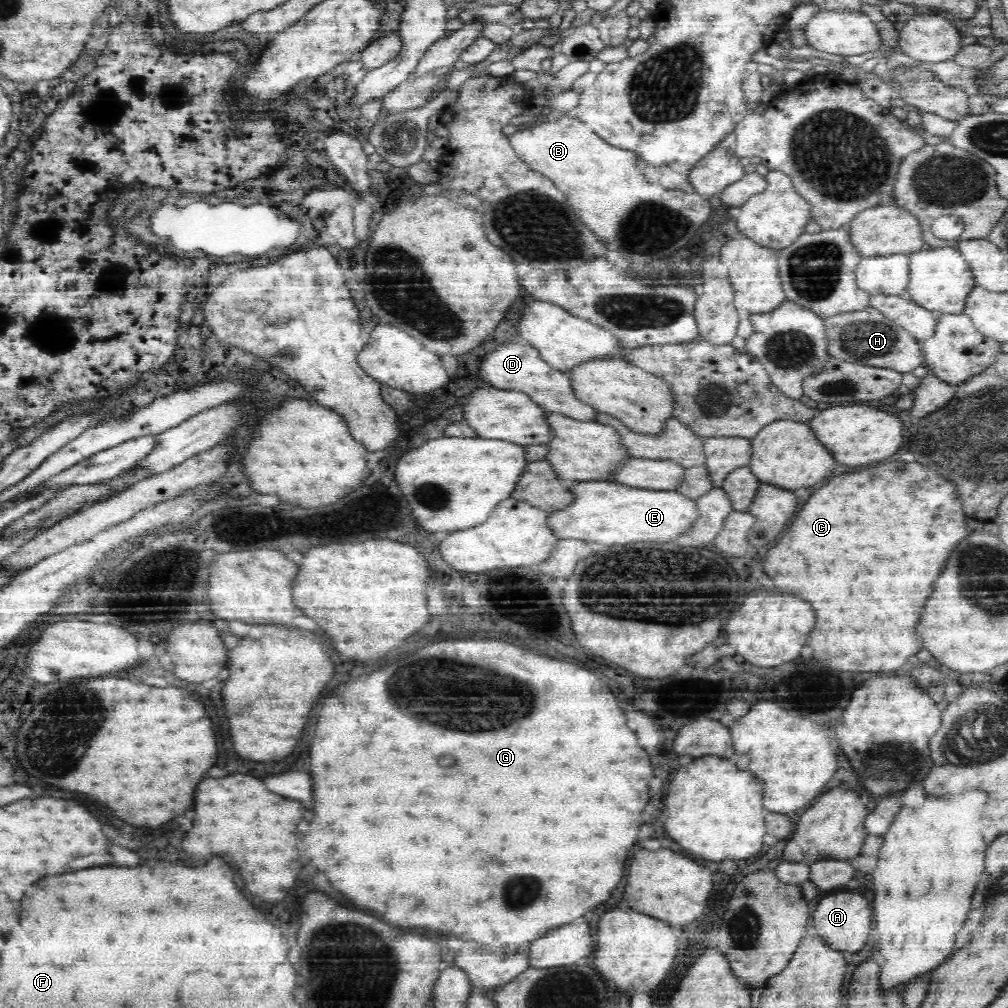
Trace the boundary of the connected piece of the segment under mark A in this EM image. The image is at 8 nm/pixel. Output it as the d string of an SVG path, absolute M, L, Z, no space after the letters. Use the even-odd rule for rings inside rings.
M845 891L837 894L827 894L822 897L817 903L812 918L820 938L828 944L828 948L858 952L866 944L866 936L871 931L872 911L870 902L864 896Z

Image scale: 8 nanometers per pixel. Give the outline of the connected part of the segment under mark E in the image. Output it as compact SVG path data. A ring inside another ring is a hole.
M574 480L566 483L569 502L544 514L544 525L557 539L580 539L614 546L640 539L676 538L694 518L692 499L674 490L652 490L618 485L610 480Z

